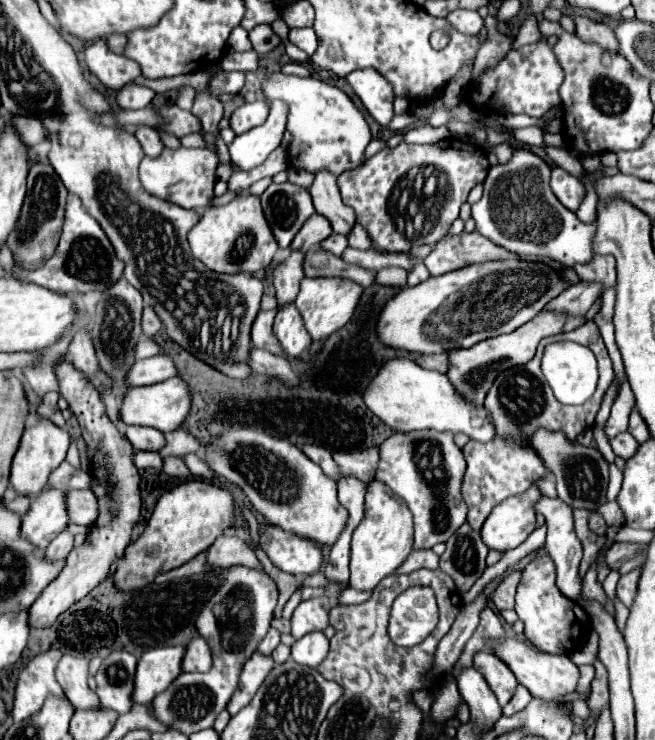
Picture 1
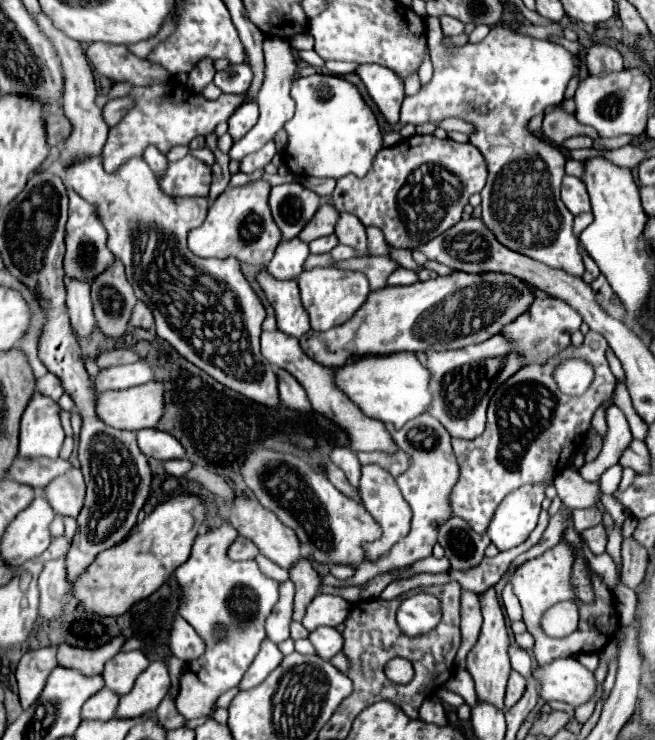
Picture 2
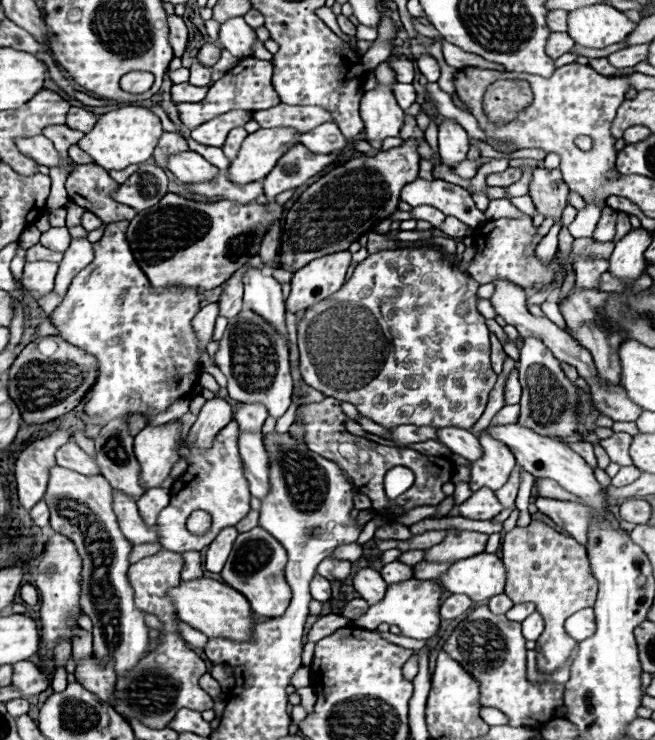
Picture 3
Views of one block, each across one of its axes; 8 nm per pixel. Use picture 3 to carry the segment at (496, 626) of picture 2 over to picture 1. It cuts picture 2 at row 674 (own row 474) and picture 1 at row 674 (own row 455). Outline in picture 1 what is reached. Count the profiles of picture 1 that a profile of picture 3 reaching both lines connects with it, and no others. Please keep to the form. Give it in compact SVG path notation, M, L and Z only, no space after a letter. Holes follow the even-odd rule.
M478 652L474 656L474 668L480 674L484 674L484 678L488 680L498 702L502 706L506 706L508 700L514 696L516 686L518 686L512 672L508 672L508 668L504 668L504 664L500 664L500 660L496 660L496 656L488 656L486 652Z

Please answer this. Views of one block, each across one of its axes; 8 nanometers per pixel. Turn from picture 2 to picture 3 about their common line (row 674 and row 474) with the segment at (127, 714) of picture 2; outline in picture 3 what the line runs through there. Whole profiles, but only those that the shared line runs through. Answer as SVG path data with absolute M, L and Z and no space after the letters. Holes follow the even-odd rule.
M180 424L144 428L134 436L134 454L140 462L140 484L144 490L158 488L180 460Z

